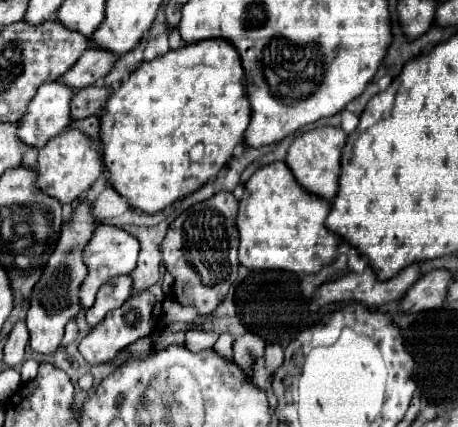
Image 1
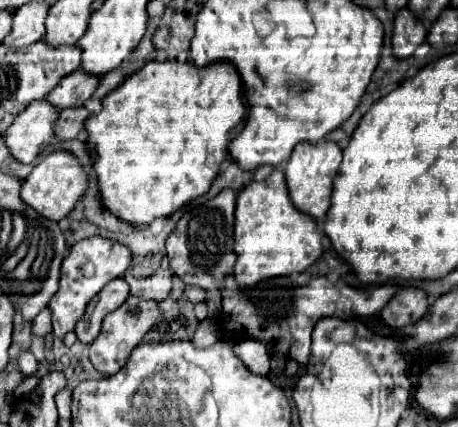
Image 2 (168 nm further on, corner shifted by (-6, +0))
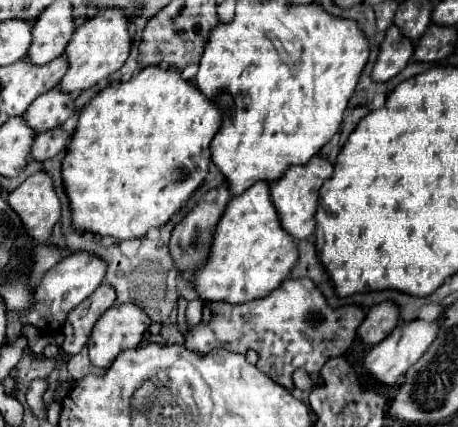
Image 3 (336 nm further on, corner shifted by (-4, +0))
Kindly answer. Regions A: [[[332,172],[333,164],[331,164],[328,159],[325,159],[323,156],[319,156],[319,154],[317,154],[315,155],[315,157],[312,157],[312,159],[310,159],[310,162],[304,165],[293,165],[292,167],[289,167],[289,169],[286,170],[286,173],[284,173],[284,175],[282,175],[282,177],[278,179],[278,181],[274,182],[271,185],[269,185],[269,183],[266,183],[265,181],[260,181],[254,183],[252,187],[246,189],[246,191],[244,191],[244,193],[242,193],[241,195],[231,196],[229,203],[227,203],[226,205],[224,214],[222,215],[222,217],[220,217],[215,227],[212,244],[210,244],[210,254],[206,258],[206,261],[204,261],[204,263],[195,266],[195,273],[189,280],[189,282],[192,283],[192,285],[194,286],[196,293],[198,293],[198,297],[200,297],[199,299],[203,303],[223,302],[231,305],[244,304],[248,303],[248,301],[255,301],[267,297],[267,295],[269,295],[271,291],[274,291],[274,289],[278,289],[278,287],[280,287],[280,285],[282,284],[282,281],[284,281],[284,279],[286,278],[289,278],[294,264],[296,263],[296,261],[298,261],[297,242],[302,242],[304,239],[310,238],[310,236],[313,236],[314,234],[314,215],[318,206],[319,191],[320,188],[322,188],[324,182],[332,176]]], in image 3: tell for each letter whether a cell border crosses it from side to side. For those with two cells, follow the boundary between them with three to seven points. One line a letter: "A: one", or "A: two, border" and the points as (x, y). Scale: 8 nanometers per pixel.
A: two, border (270, 185), (269, 195), (277, 213), (277, 219), (296, 242)

